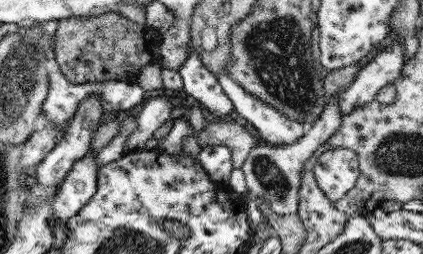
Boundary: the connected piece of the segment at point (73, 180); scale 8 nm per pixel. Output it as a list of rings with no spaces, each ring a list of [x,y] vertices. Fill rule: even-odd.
[[[89,152],[73,164],[65,180],[59,184],[55,199],[51,201],[53,224],[75,216],[97,190],[97,155],[99,152]]]

